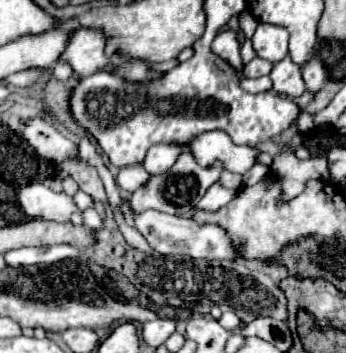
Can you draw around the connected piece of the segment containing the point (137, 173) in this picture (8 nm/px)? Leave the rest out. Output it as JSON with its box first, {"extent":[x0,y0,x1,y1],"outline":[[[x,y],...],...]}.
{"extent":[118,164,150,192],"outline":[[[140,164],[138,166],[124,166],[118,172],[118,186],[128,192],[134,192],[140,184],[146,184],[148,178],[150,178],[150,174]]]}

